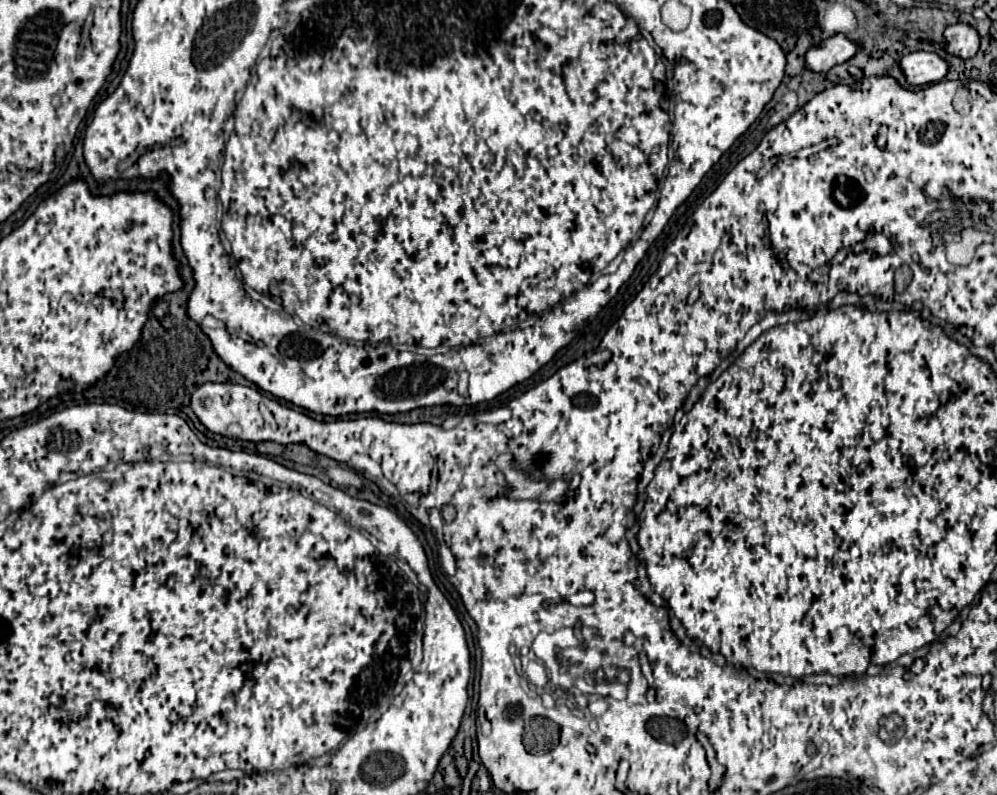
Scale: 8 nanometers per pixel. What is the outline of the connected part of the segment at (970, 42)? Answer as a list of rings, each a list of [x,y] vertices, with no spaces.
[[[969,24],[947,26],[943,38],[945,38],[945,50],[963,60],[973,58],[979,50],[979,34]]]

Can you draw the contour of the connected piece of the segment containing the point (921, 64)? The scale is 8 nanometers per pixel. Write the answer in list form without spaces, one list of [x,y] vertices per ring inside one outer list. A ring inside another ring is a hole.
[[[911,52],[901,58],[899,68],[911,86],[925,86],[943,80],[949,64],[933,52]]]

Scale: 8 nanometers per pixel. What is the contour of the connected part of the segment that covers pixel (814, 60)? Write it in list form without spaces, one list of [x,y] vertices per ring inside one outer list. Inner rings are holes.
[[[837,34],[833,38],[827,38],[821,46],[813,46],[805,54],[805,66],[811,72],[827,72],[837,64],[847,62],[855,56],[857,44],[845,38],[843,34]]]

